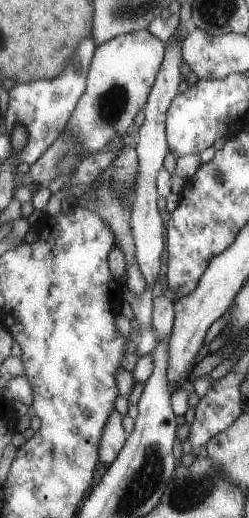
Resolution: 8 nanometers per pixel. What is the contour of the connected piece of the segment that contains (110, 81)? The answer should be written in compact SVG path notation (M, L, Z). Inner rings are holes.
M148 29L119 34L96 46L89 64L85 92L64 130L74 142L73 156L78 164L86 156L106 150L105 146L112 138L130 128L136 112L143 110L149 100L150 88L153 88L156 72L164 58L164 42Z

